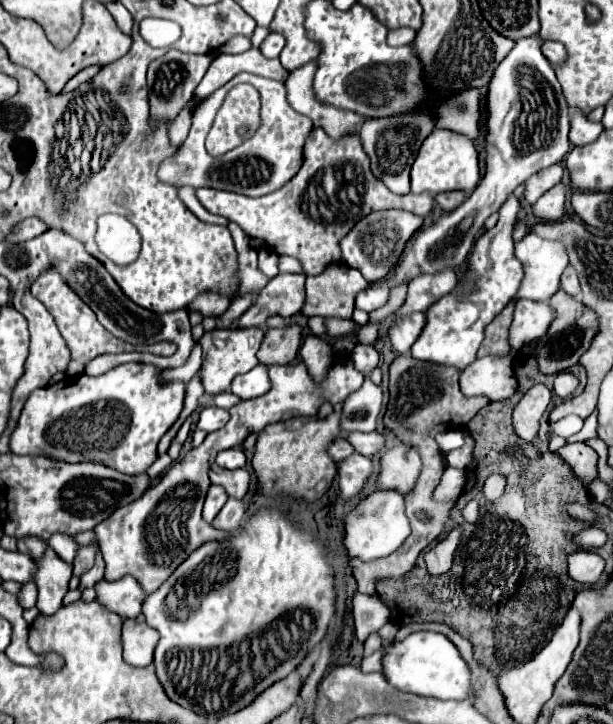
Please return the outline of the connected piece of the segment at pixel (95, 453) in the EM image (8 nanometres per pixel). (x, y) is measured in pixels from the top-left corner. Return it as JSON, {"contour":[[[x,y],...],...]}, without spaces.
{"contour":[[[122,364],[92,378],[88,374],[70,376],[62,382],[34,390],[22,410],[18,432],[10,440],[14,454],[42,454],[62,462],[98,462],[122,474],[142,474],[156,462],[156,446],[182,412],[186,386],[182,382],[158,382],[158,368],[146,364]]]}

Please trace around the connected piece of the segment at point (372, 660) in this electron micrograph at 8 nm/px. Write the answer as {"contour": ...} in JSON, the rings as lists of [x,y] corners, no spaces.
{"contour":[[[378,650],[378,652],[374,652],[372,656],[364,658],[360,670],[362,670],[362,672],[382,672],[382,654],[384,654],[384,652]]]}

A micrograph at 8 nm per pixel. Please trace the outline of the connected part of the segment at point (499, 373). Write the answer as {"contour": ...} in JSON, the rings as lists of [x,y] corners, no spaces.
{"contour":[[[510,350],[510,354],[502,358],[486,356],[486,358],[474,360],[474,364],[466,366],[460,374],[462,392],[466,396],[484,394],[490,400],[510,398],[516,392],[512,358],[514,358],[514,350]]]}

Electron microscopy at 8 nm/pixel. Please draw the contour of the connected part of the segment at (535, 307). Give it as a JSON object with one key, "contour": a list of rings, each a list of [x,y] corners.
{"contour":[[[518,300],[514,308],[514,320],[508,328],[508,344],[514,350],[528,346],[530,342],[542,338],[554,318],[550,304],[540,302],[534,304],[532,300]]]}

